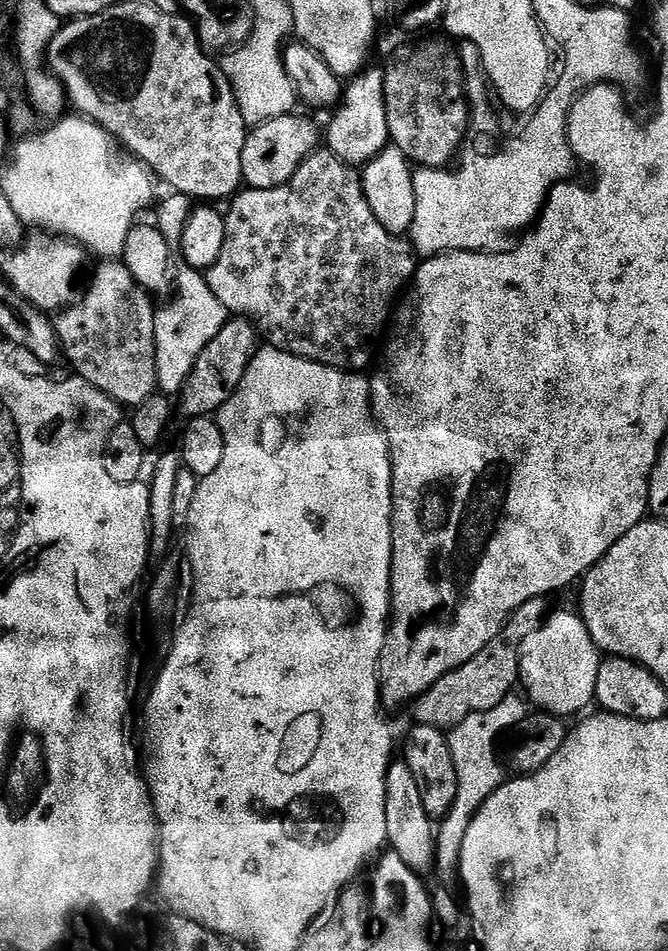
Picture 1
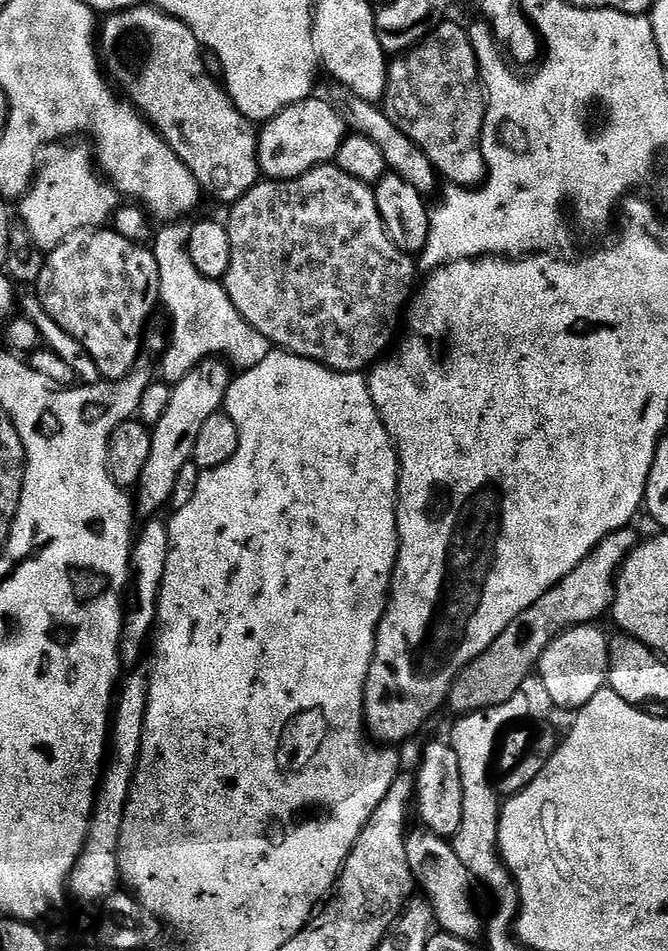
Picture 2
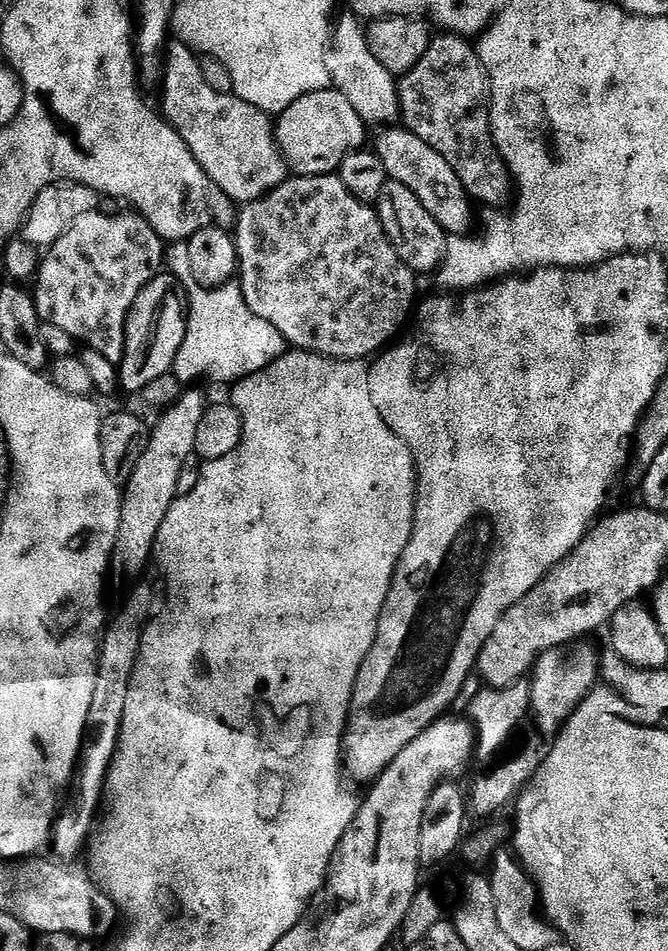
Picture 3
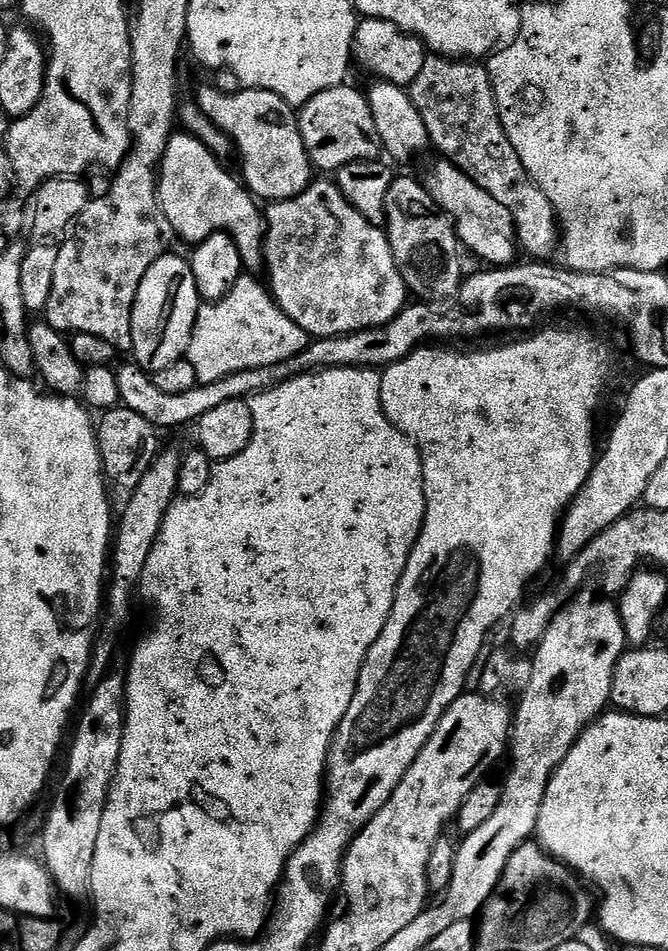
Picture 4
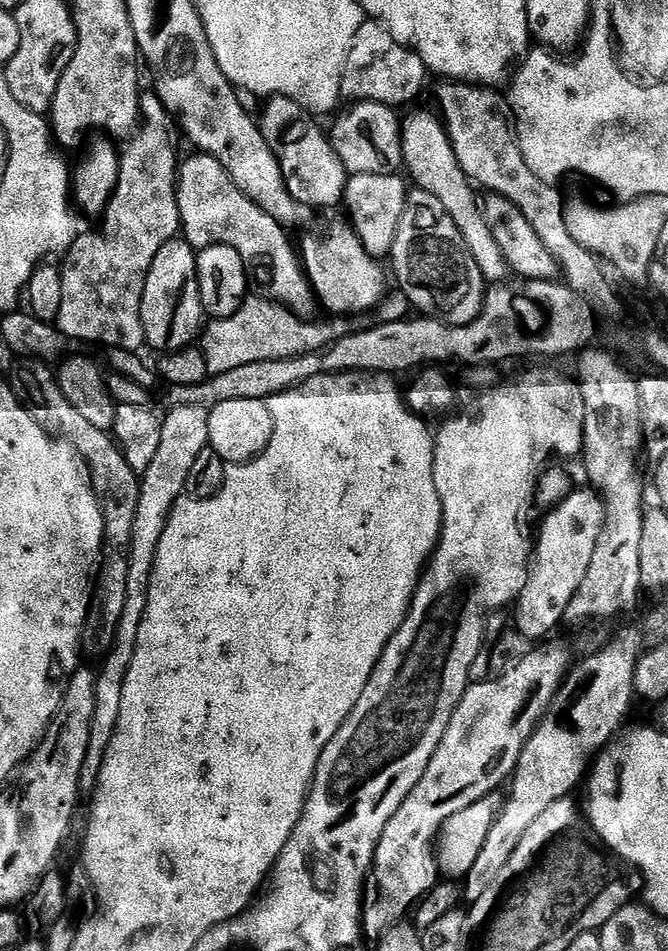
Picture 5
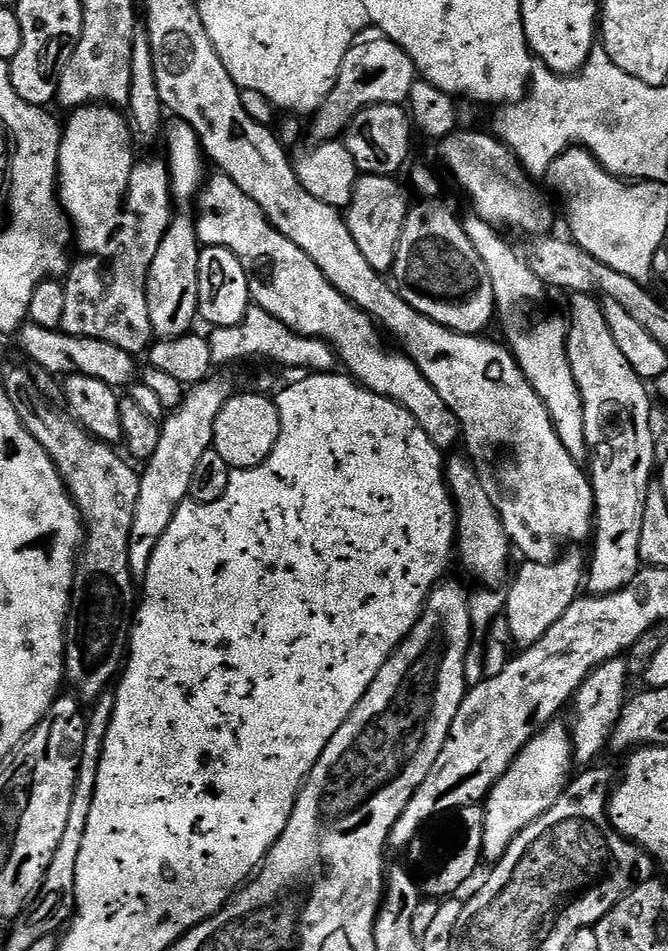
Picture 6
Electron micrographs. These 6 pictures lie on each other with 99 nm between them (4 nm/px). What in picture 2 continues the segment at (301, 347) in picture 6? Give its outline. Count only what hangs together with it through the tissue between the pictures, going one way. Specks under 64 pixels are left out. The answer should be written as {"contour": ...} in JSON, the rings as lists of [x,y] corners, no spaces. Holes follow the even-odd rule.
{"contour":[[[188,220],[165,223],[159,227],[162,229],[155,231],[150,246],[155,255],[155,261],[158,263],[159,301],[163,308],[165,306],[168,310],[170,316],[171,328],[168,329],[165,349],[161,353],[158,364],[159,371],[160,368],[162,370],[161,379],[170,386],[180,382],[202,360],[221,356],[233,369],[243,370],[258,366],[258,362],[262,362],[262,358],[266,358],[266,354],[274,348],[267,338],[258,334],[258,330],[254,330],[254,326],[250,326],[250,322],[246,322],[246,318],[242,318],[242,314],[238,314],[234,302],[230,302],[230,298],[219,281],[199,274],[189,254],[192,225],[193,223]]]}

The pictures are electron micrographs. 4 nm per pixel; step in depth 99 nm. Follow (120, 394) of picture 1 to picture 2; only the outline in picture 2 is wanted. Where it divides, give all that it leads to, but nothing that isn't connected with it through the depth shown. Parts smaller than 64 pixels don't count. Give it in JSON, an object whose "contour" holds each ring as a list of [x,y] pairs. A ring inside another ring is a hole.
{"contour":[[[101,226],[99,228],[83,228],[74,234],[70,234],[70,238],[66,238],[56,248],[51,249],[47,253],[44,261],[44,269],[41,272],[41,278],[38,283],[38,297],[42,306],[45,308],[46,314],[50,316],[62,328],[70,334],[70,337],[76,339],[82,347],[85,348],[86,354],[94,360],[94,363],[100,371],[104,380],[121,380],[126,378],[126,374],[130,374],[130,370],[135,366],[137,358],[142,355],[144,346],[144,337],[146,329],[149,327],[148,319],[152,316],[152,311],[158,308],[159,294],[159,276],[158,263],[155,261],[151,247],[145,246],[143,243],[136,243],[130,238],[124,238],[122,234],[113,231],[111,227]]]}

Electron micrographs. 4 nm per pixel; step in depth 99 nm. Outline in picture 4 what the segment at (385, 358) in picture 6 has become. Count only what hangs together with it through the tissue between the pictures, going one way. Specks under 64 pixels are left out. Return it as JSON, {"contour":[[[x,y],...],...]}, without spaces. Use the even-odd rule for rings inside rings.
{"contour":[[[174,134],[166,146],[166,154],[162,158],[158,169],[156,182],[156,197],[160,199],[162,210],[170,222],[173,233],[184,240],[189,240],[189,245],[201,244],[216,232],[225,232],[240,251],[244,268],[249,273],[256,274],[265,267],[264,241],[266,239],[266,216],[255,196],[244,187],[239,179],[236,180],[223,168],[221,157],[210,151],[202,141],[191,134]]]}

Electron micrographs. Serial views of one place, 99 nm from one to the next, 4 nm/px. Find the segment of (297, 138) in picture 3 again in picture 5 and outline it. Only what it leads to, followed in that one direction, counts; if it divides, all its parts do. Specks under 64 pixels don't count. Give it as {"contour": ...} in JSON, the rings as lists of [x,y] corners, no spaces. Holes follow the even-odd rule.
{"contour":[[[368,98],[356,102],[349,112],[344,112],[330,128],[330,141],[342,166],[352,174],[396,174],[401,171],[404,155],[400,146],[401,123],[391,107]]]}

